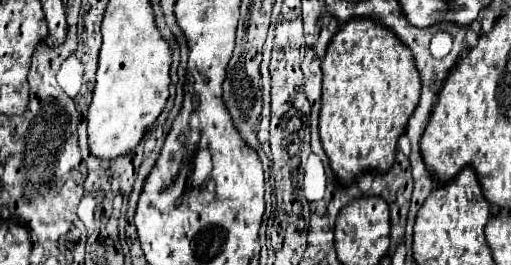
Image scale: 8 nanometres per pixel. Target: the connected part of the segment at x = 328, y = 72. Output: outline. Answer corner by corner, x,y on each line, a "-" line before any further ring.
351,18
331,38
323,58
323,106
319,134
331,170
341,182
359,172
385,172
395,162
397,138
413,114
421,80
411,50
385,26
371,18

